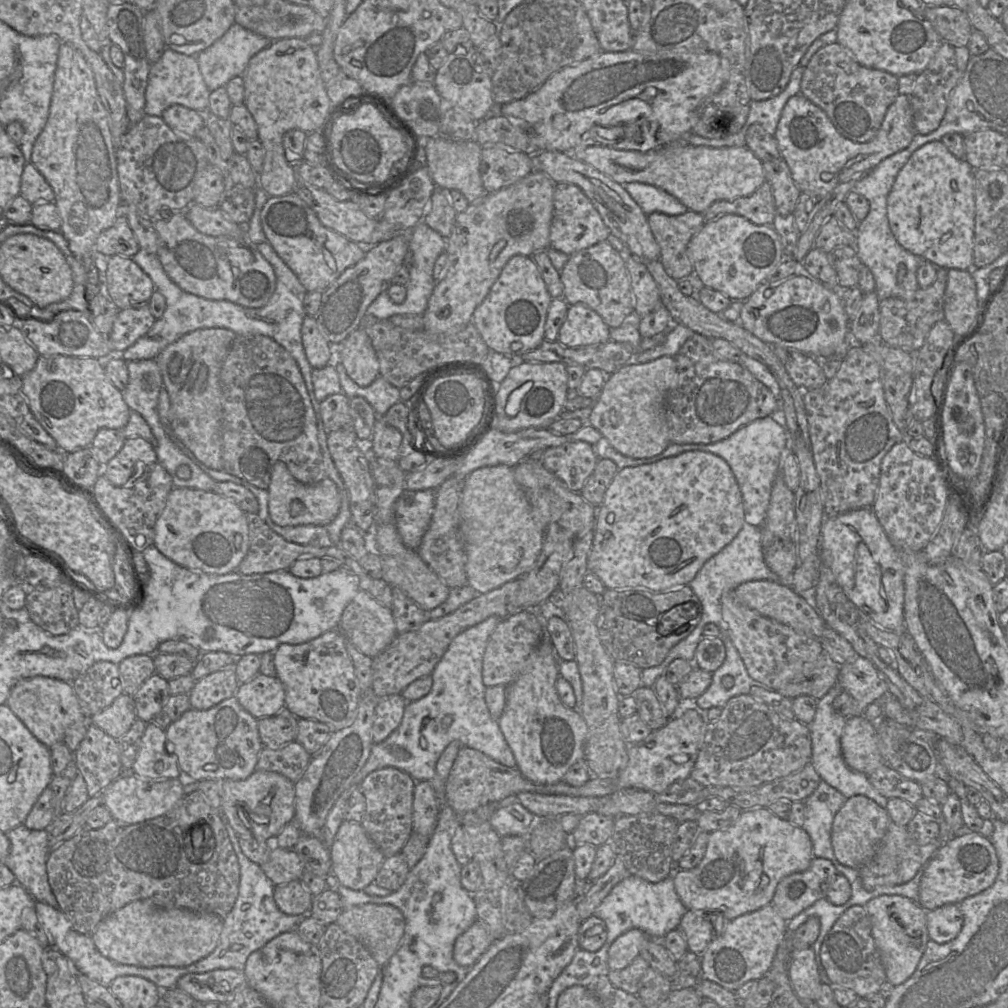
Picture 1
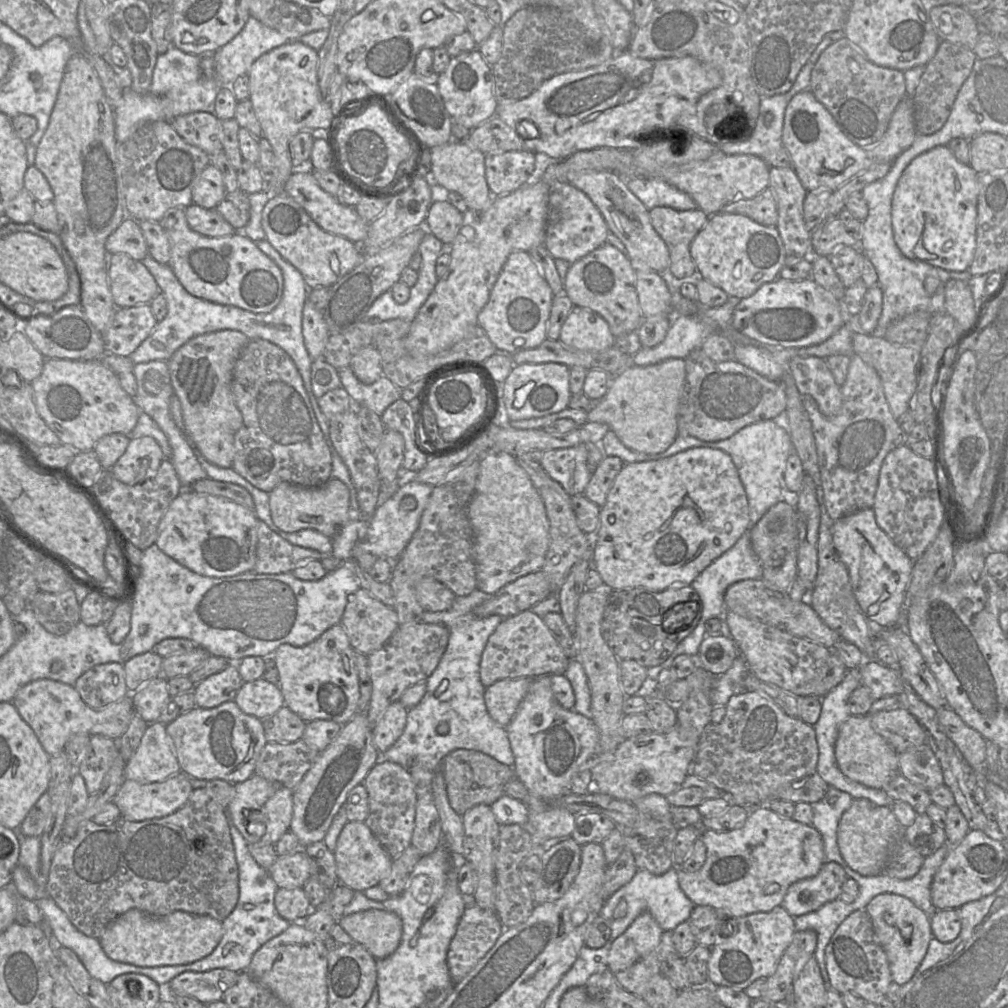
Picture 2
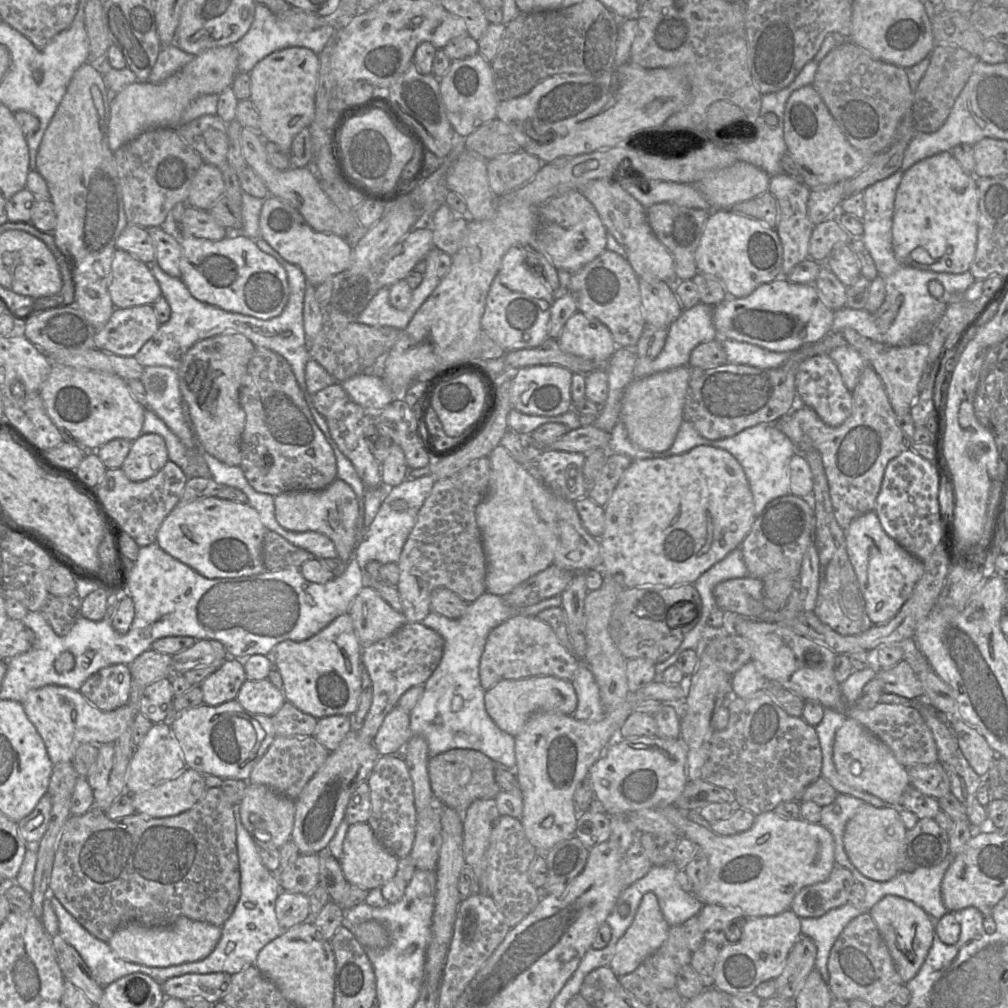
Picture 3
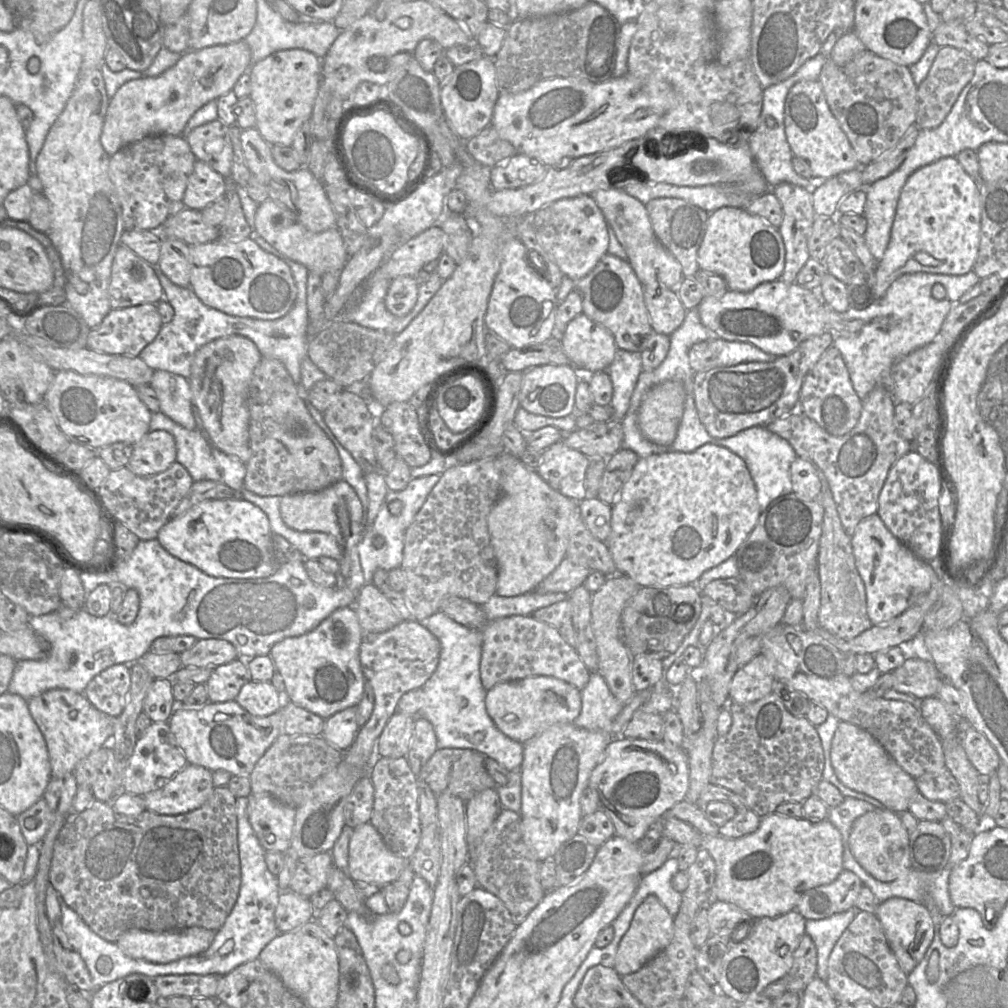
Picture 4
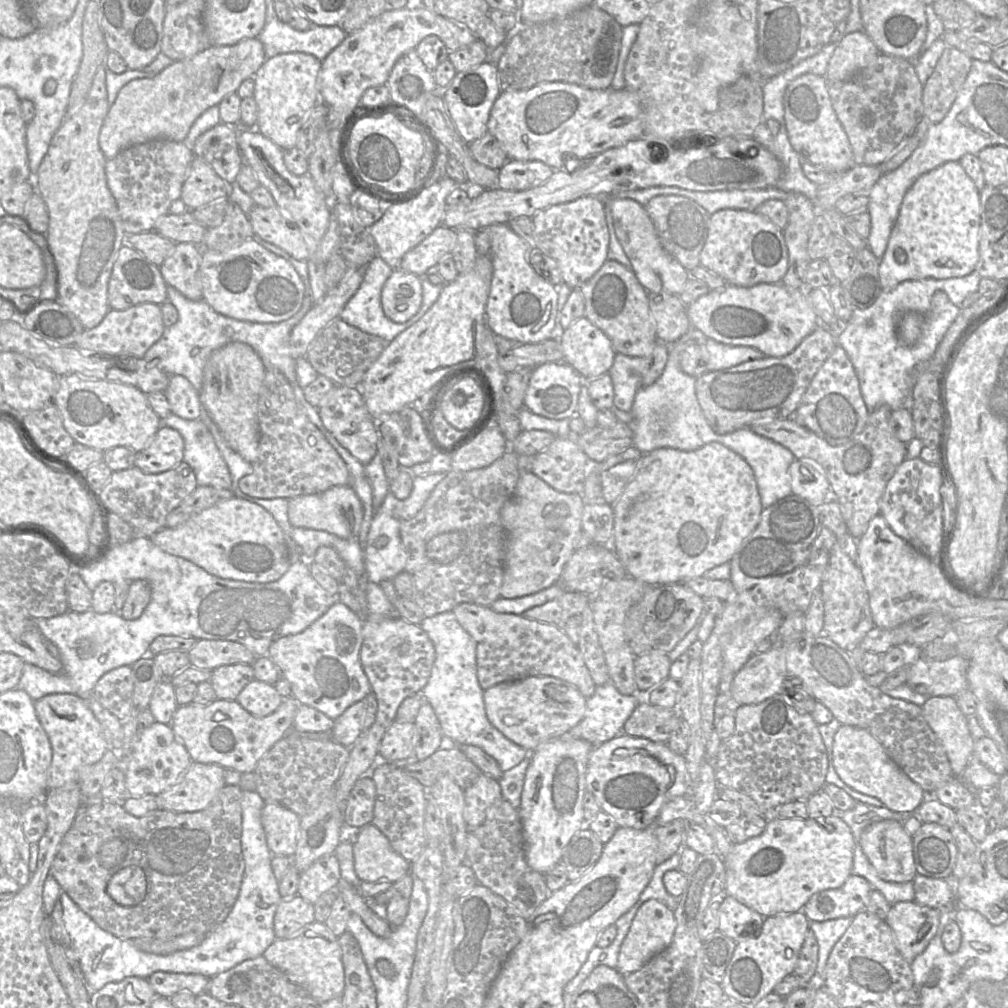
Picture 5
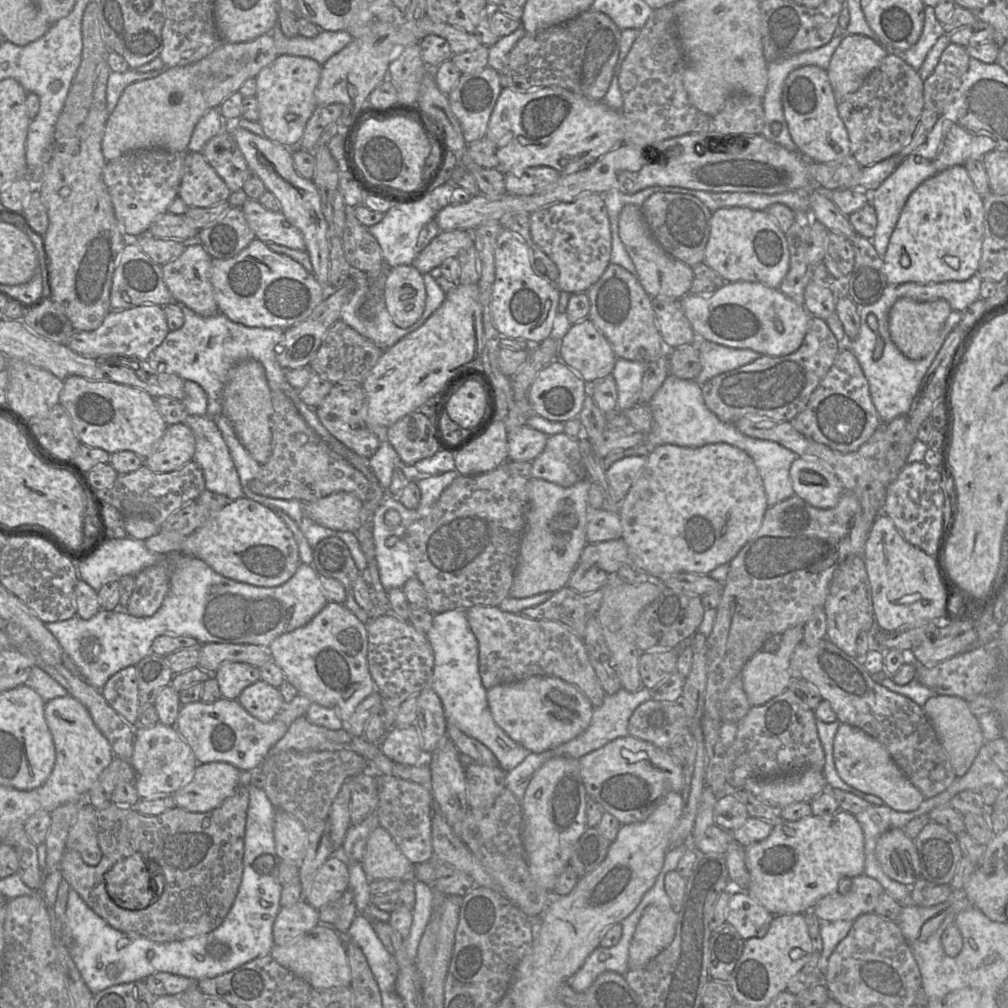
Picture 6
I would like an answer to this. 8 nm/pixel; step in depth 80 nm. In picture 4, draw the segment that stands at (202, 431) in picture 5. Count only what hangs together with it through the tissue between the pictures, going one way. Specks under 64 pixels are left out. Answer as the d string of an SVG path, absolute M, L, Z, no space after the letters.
M162 412L152 413L150 431L165 430L175 439L176 462L182 464L193 482L201 480L222 481L219 465L212 455L213 446L198 429L189 430Z

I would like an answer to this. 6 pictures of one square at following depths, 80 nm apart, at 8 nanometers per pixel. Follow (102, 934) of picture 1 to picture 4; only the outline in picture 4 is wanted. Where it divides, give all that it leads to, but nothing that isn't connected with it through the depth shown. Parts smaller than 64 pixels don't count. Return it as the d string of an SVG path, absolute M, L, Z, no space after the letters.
M201 927L168 932L130 929L118 938L116 944L130 958L165 964L205 952L215 935L216 931Z

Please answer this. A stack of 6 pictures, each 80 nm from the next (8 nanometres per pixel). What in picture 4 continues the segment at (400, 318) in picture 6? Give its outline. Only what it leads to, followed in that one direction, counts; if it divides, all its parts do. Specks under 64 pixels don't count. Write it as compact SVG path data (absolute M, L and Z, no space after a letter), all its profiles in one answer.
M399 276L391 280L386 297L386 309L397 317L406 316L418 298L419 285L414 277Z

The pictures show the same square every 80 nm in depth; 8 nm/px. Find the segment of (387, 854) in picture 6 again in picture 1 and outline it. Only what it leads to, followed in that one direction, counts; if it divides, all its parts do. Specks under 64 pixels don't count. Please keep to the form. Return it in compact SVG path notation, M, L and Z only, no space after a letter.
M344 820L329 847L331 857L331 873L338 882L351 890L363 890L374 883L375 878L386 858L371 841L360 822Z

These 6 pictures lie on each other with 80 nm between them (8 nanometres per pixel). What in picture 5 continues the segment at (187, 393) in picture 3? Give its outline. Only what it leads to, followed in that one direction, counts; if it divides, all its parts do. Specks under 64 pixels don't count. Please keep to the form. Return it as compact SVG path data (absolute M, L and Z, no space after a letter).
M230 342L209 356L199 391L202 407L218 426L227 445L251 464L258 458L258 398L265 372L261 357L251 346Z

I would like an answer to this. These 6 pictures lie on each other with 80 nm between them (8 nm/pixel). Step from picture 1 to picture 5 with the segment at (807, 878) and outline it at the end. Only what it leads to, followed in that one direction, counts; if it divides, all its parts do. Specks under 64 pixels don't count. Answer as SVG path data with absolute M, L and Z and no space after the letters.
M851 874L841 887L813 894L802 911L810 921L854 917L866 910L872 889L864 877Z

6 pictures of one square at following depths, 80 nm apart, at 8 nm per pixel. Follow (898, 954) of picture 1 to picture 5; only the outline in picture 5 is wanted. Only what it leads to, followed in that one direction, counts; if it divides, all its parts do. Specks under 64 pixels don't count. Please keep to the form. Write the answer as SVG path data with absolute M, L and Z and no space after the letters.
M914 901L892 905L885 921L894 933L898 951L909 964L926 949L935 936L940 917L938 909Z

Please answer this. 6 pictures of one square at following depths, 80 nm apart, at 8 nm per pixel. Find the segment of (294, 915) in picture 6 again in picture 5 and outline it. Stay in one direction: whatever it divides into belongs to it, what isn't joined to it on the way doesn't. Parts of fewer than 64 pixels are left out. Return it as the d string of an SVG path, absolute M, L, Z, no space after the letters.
M299 895L281 899L273 922L277 939L285 939L315 921L314 906Z

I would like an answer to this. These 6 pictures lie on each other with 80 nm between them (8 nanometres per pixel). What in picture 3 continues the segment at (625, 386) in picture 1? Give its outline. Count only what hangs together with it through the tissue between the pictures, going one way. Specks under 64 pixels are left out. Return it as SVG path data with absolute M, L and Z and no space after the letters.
M686 365L631 381L621 399L620 421L633 445L654 453L664 452L672 446L683 421L689 380L690 366Z

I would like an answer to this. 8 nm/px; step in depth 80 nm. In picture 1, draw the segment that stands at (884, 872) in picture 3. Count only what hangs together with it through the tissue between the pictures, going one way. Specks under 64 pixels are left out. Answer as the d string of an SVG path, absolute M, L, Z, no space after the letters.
M862 795L848 798L835 815L832 825L832 847L838 861L853 869L866 865L875 856L890 822L887 810L872 799Z

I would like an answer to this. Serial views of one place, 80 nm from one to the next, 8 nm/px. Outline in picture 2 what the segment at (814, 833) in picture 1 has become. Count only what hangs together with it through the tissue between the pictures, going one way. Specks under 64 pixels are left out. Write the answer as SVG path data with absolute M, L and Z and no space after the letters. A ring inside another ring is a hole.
M829 786L823 799L810 803L814 813L812 826L822 836L826 861L834 862L835 860L839 865L847 865L837 844L837 828L843 813L846 811L845 805L850 799L844 798L840 794L841 790ZM836 795L836 800L831 803L832 801L829 799Z

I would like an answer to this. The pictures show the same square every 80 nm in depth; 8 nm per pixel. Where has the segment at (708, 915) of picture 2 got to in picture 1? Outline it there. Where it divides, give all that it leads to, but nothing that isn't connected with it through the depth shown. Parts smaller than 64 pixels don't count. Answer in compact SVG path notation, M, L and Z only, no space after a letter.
M688 910L682 917L679 929L686 939L688 951L701 955L706 947L709 945L709 943L713 940L715 936L715 926L717 926L717 923L711 921L711 919L716 919L716 917L706 917L706 913L710 912L714 911Z

